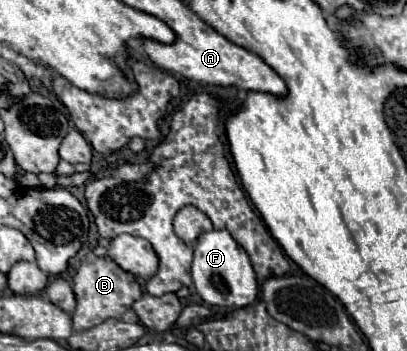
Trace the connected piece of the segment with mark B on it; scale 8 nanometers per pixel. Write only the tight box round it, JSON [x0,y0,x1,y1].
[73,252,141,330]

